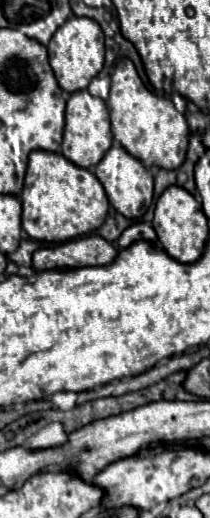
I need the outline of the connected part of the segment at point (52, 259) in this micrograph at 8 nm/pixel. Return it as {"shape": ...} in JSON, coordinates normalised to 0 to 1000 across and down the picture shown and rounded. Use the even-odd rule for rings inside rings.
{"shape":[[[400,456],[276,471],[257,479],[200,479],[152,498],[152,517],[200,521],[314,521],[314,517],[410,517],[410,514],[505,514],[543,506],[562,483],[543,471],[476,456]]]}

